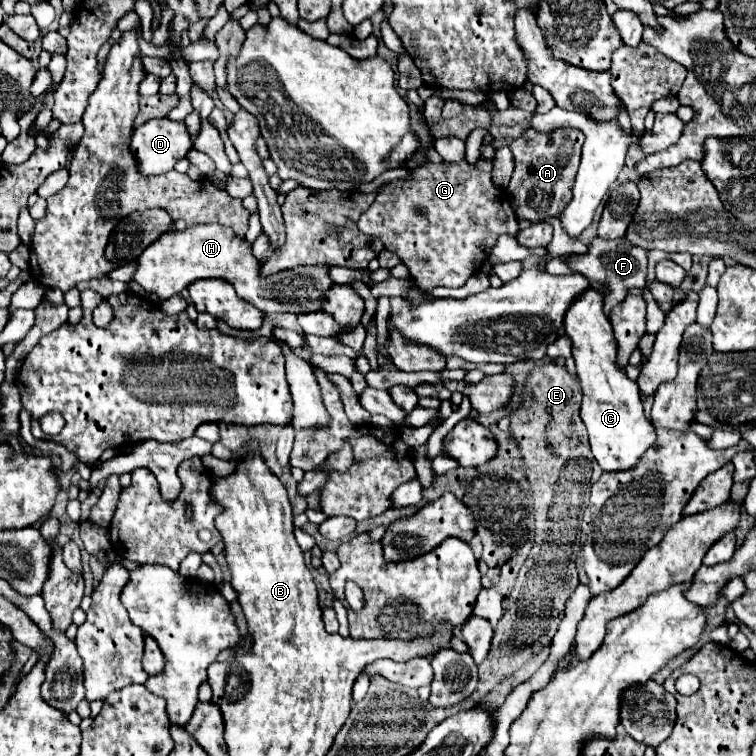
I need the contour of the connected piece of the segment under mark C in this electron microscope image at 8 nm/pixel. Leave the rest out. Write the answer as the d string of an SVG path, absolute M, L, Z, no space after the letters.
M587 290L573 302L565 316L565 332L573 340L573 358L583 388L581 420L589 430L591 452L605 472L631 470L655 444L655 428L643 414L637 382L629 380L617 362L617 340L609 318L603 314L601 294Z

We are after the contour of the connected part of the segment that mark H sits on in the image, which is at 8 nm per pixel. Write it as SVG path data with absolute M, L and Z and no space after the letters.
M213 223L185 228L185 232L177 230L163 234L139 256L135 282L139 282L145 292L155 292L161 300L165 300L173 294L179 294L195 280L221 278L233 284L239 298L257 306L261 312L307 314L323 310L327 298L325 294L333 286L329 268L331 266L327 264L313 264L263 276L261 260L253 256L251 244L245 238L237 236L231 228Z

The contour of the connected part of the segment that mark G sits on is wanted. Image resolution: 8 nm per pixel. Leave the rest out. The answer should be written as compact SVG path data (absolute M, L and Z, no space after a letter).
M483 158L477 162L477 166L471 166L463 160L457 164L429 162L421 168L415 168L411 170L409 180L393 180L381 190L381 194L371 204L371 208L361 214L359 230L367 236L379 238L387 250L401 256L403 262L409 266L409 272L415 278L415 284L421 290L429 292L437 286L459 288L489 258L491 248L495 246L501 234L517 236L519 232L511 202L507 200L505 190L497 188L491 182L491 170L493 170L493 162L487 162Z

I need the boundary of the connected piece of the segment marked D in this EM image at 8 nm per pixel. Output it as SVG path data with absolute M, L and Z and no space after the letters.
M169 118L149 120L135 128L131 136L131 150L145 176L173 170L173 166L187 156L189 148L191 138L185 122L173 122Z

